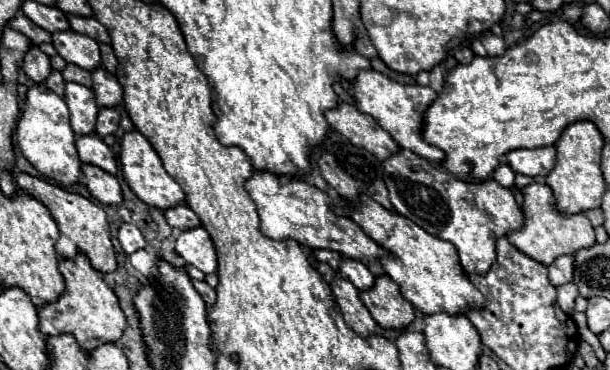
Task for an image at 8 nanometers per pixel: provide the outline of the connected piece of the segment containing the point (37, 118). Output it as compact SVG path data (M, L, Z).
M35 84L27 92L25 110L17 124L17 144L23 156L35 166L45 178L59 182L61 186L71 186L79 182L81 160L75 148L75 132L69 124L69 110L61 96L51 92L45 84Z

